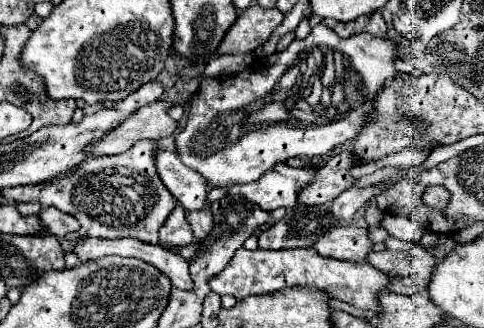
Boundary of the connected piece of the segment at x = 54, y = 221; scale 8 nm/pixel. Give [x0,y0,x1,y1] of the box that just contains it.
[39,208,81,252]

